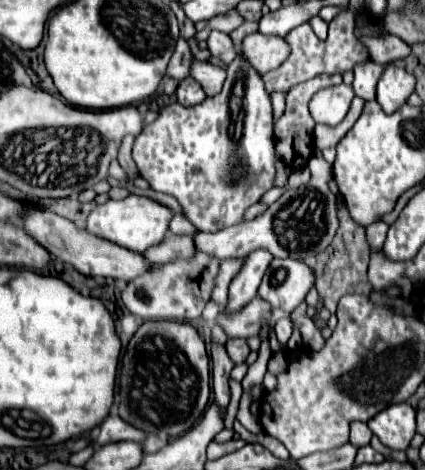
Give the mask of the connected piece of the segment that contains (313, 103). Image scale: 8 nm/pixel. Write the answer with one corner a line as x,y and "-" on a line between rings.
338,84
338,86
324,88
316,92
316,96
310,100
310,114
320,124
336,126
348,114
352,98
354,98
352,86

